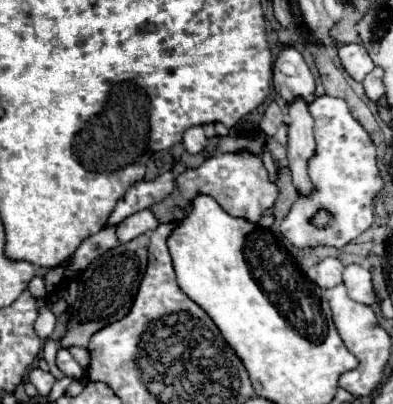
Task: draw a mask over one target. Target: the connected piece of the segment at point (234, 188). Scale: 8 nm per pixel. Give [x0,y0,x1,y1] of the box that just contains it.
[177,153,279,223]

